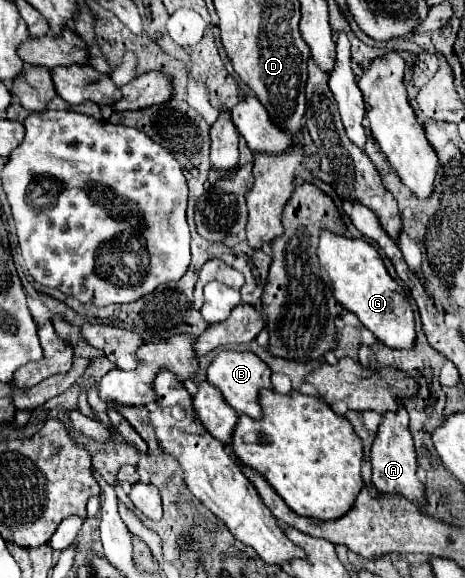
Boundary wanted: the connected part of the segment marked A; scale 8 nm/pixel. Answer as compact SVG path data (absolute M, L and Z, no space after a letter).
M399 406L395 412L385 412L383 422L377 430L373 450L371 450L371 464L373 464L373 484L379 492L395 492L401 496L407 496L413 504L423 504L423 482L419 482L415 470L415 450L413 450L413 440L409 432L409 416L403 406Z

